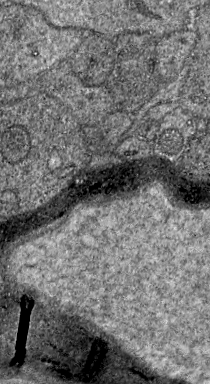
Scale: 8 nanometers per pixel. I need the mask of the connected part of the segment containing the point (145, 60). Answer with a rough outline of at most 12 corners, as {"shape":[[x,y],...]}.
{"shape":[[158,39],[114,40],[105,86],[115,110],[136,113],[160,87]]}

